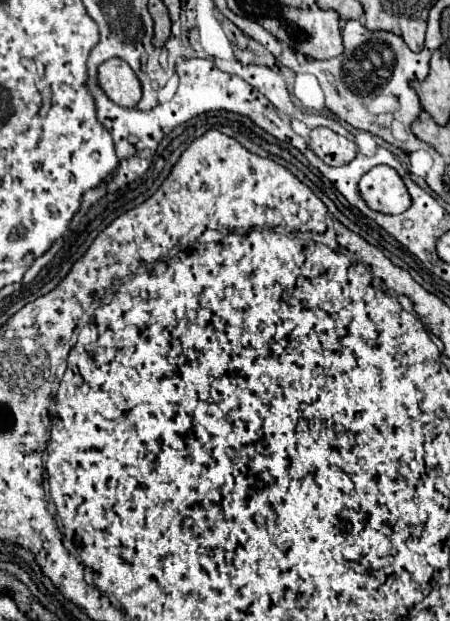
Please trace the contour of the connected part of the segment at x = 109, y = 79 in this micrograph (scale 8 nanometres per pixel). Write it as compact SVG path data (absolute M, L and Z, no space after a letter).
M108 59L98 67L98 85L120 107L134 107L142 97L136 73L122 59Z

